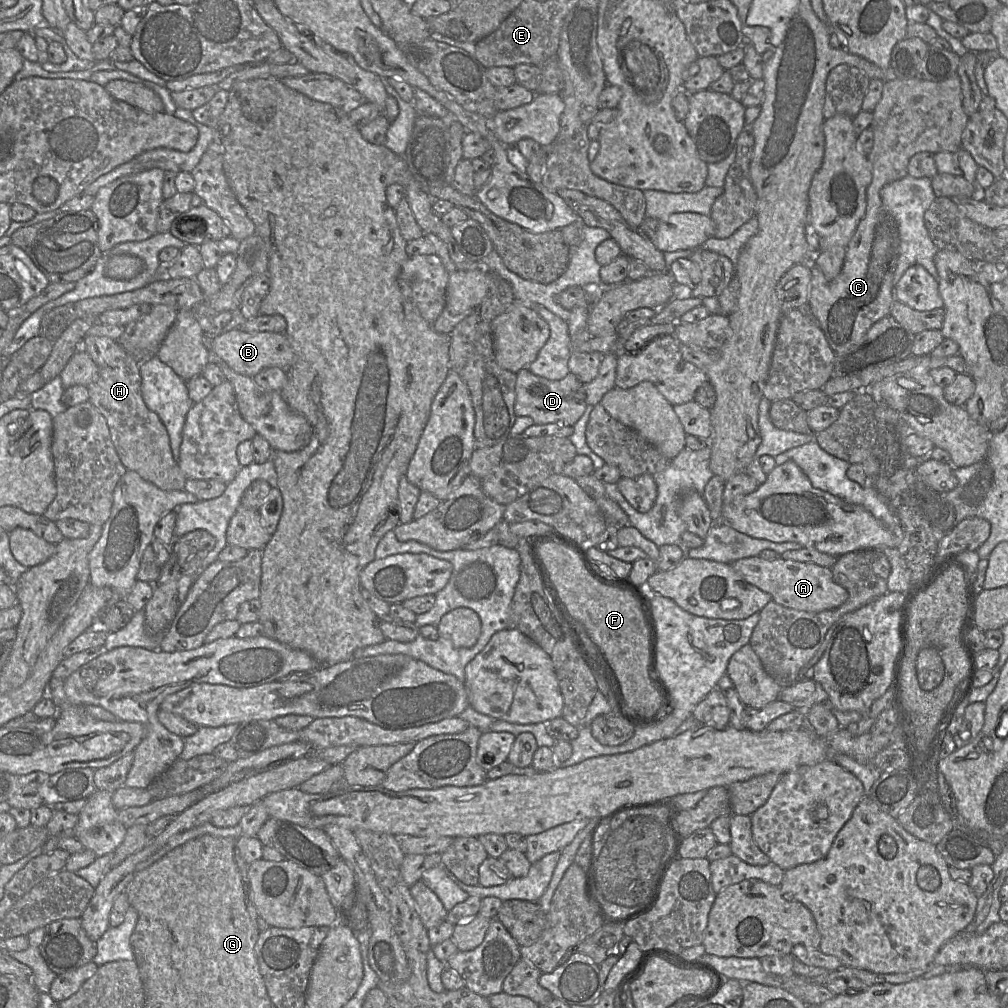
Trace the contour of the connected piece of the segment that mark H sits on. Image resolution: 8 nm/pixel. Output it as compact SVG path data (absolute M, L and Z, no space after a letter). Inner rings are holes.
M86 335L80 348L90 355L98 368L96 379L87 387L88 401L106 419L122 464L161 490L184 490L187 479L173 457L167 429L142 398L140 364L109 337Z

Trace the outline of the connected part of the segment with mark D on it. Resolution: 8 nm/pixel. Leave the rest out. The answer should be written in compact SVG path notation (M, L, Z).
M528 368L516 373L514 413L516 416L528 416L535 424L559 423L573 426L586 409L584 396L580 393L582 383L579 378L568 373L560 380L548 380L531 373Z

